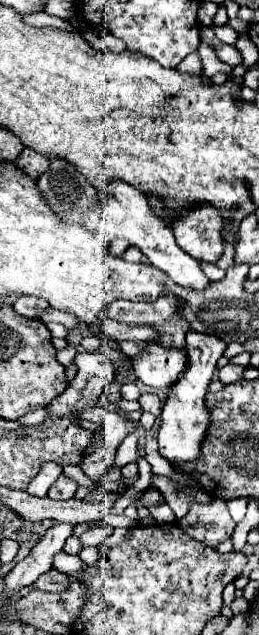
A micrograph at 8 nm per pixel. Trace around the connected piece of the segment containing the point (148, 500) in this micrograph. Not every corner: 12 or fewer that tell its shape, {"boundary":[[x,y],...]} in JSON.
{"boundary":[[148,487],[136,501],[140,507],[156,507],[166,503],[164,495]]}

